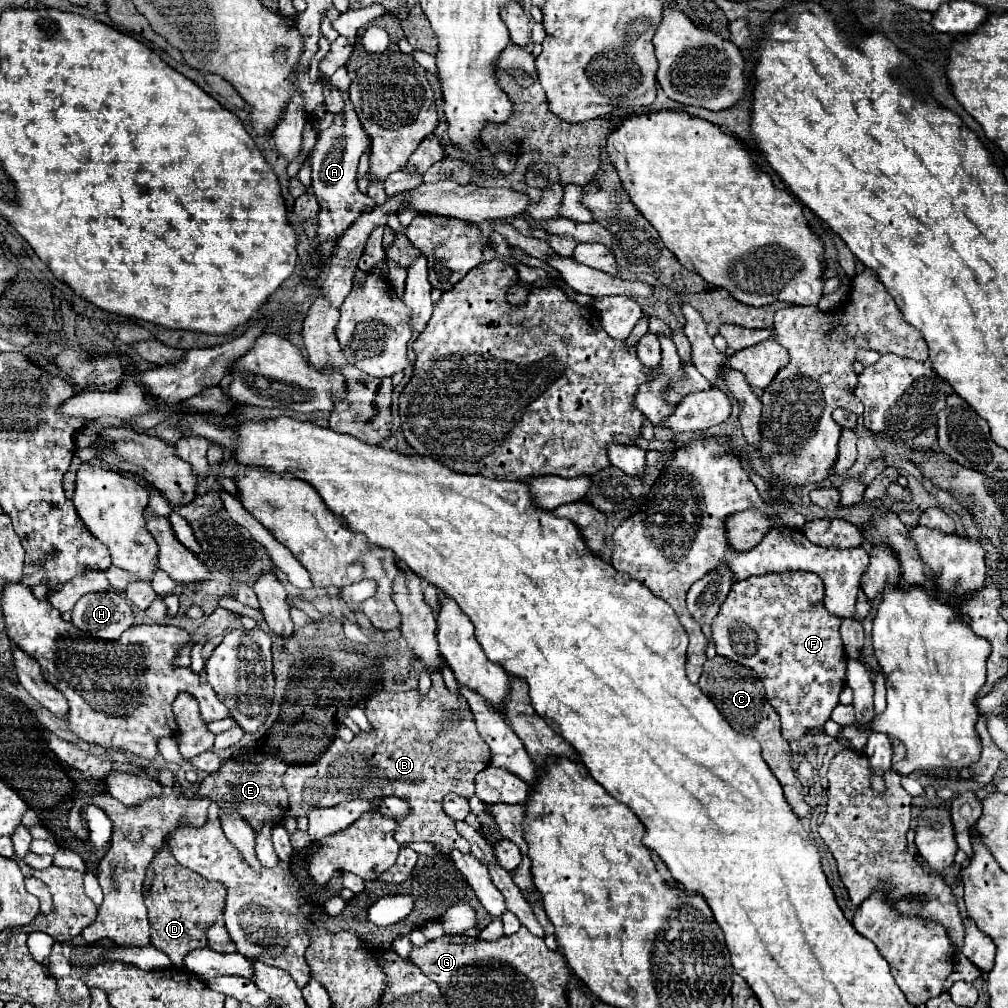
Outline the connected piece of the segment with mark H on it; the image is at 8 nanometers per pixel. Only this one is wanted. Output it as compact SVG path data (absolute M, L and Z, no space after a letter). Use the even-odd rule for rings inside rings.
M113 589L83 595L73 607L73 625L97 639L119 639L133 625L133 609L123 593Z

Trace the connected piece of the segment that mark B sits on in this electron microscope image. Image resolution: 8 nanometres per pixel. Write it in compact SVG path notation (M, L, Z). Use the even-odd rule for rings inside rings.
M439 671L431 679L431 689L425 695L417 689L407 693L373 693L365 703L365 715L373 731L359 731L351 743L343 743L335 733L331 745L313 763L287 765L299 773L313 775L313 781L299 785L299 793L289 795L289 811L299 817L313 807L337 805L349 799L377 801L397 795L409 803L409 815L397 819L397 843L425 841L437 845L445 855L453 849L467 853L471 847L445 815L441 801L451 791L467 799L475 794L475 775L489 765L489 745L477 733L469 703L447 689Z

